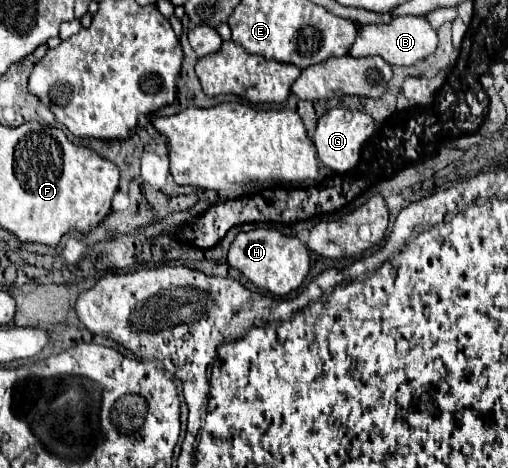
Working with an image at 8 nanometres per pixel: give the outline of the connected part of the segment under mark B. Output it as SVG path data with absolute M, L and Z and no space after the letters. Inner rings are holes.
M397 16L389 24L367 24L359 28L359 40L351 46L351 56L367 58L381 56L391 66L413 66L419 60L425 60L437 50L439 38L435 28L427 22L425 16Z

